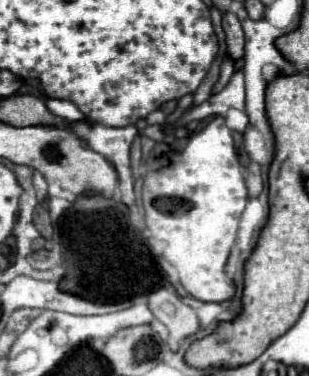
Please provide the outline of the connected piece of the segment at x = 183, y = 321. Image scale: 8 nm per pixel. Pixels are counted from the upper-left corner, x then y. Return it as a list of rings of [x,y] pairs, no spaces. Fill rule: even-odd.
[[[160,288],[160,290],[154,290],[150,296],[148,296],[148,306],[152,310],[152,314],[156,316],[156,320],[160,320],[170,336],[168,336],[168,344],[170,344],[170,350],[172,352],[178,352],[180,344],[184,342],[184,338],[188,336],[194,336],[200,328],[198,324],[198,318],[196,318],[196,312],[186,306],[172,290],[168,288]]]

